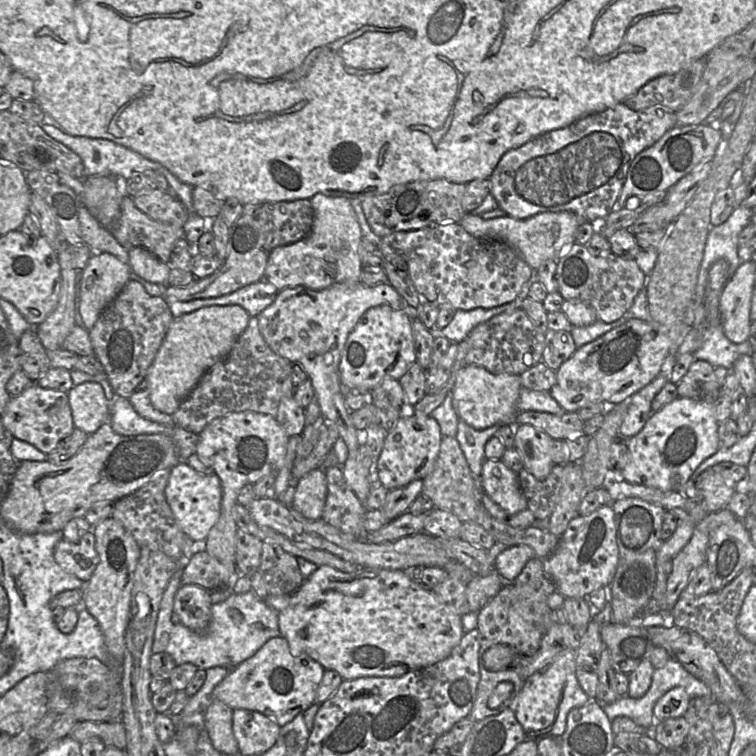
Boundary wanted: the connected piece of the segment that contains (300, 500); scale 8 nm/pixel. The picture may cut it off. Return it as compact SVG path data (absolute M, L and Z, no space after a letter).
M321 468L305 474L296 486L293 508L310 520L320 519L327 497L327 478Z

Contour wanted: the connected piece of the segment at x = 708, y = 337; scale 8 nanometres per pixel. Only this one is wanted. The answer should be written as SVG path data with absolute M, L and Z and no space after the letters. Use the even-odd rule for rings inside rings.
M705 316L705 329L704 329L704 336L703 336L703 344L702 346L693 353L693 356L696 360L704 360L712 364L714 367L724 367L728 370L732 370L733 365L735 361L742 355L752 355L752 346L749 344L748 341L743 343L733 343L730 340L727 339L723 332L722 326L709 326L706 322L706 316Z

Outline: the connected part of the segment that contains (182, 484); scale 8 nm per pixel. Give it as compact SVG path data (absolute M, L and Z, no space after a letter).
M180 461L171 468L164 493L180 529L194 541L205 541L220 517L222 486L219 477L215 473L202 475Z

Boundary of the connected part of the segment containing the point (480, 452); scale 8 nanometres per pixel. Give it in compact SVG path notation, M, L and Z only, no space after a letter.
M462 419L457 425L455 438L460 444L474 479L480 477L485 458L485 445L495 435L501 425L493 425L483 430L471 427Z

